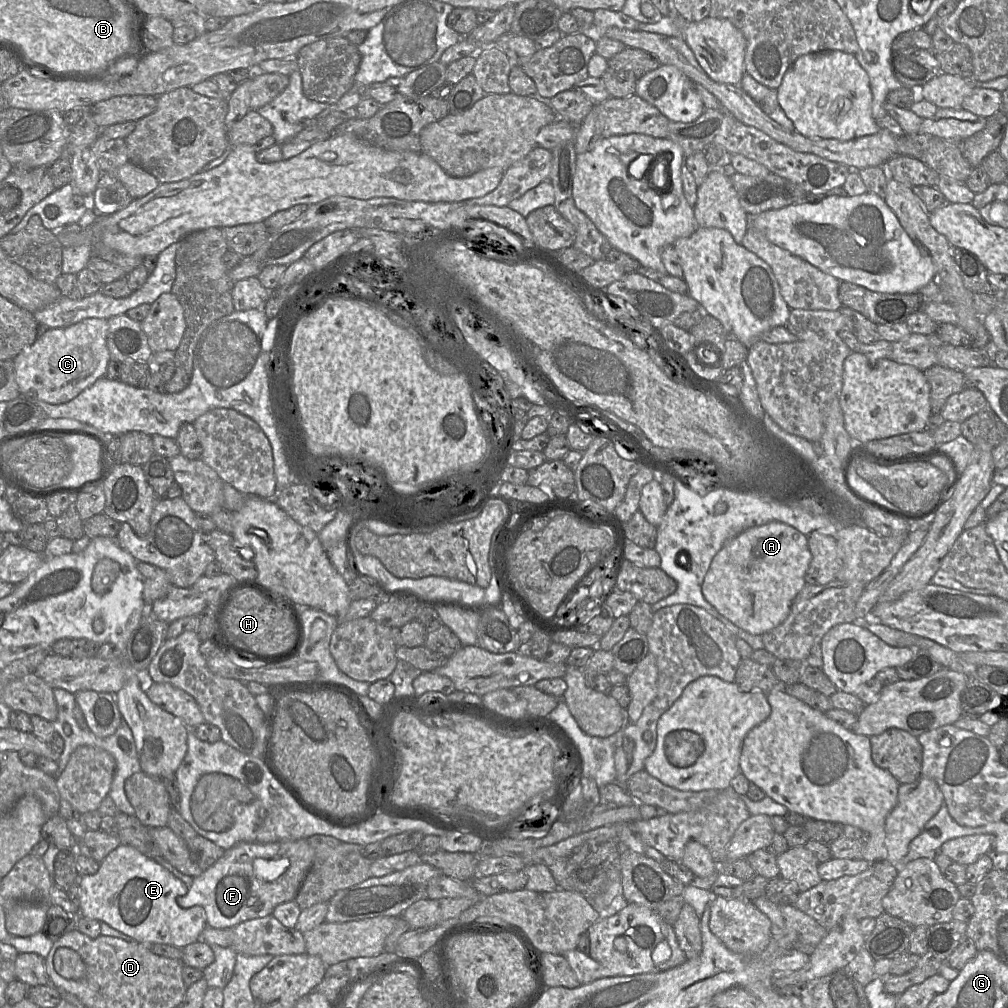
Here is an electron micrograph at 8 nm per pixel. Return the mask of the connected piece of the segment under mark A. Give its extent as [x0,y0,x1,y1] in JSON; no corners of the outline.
[702,521,811,636]

